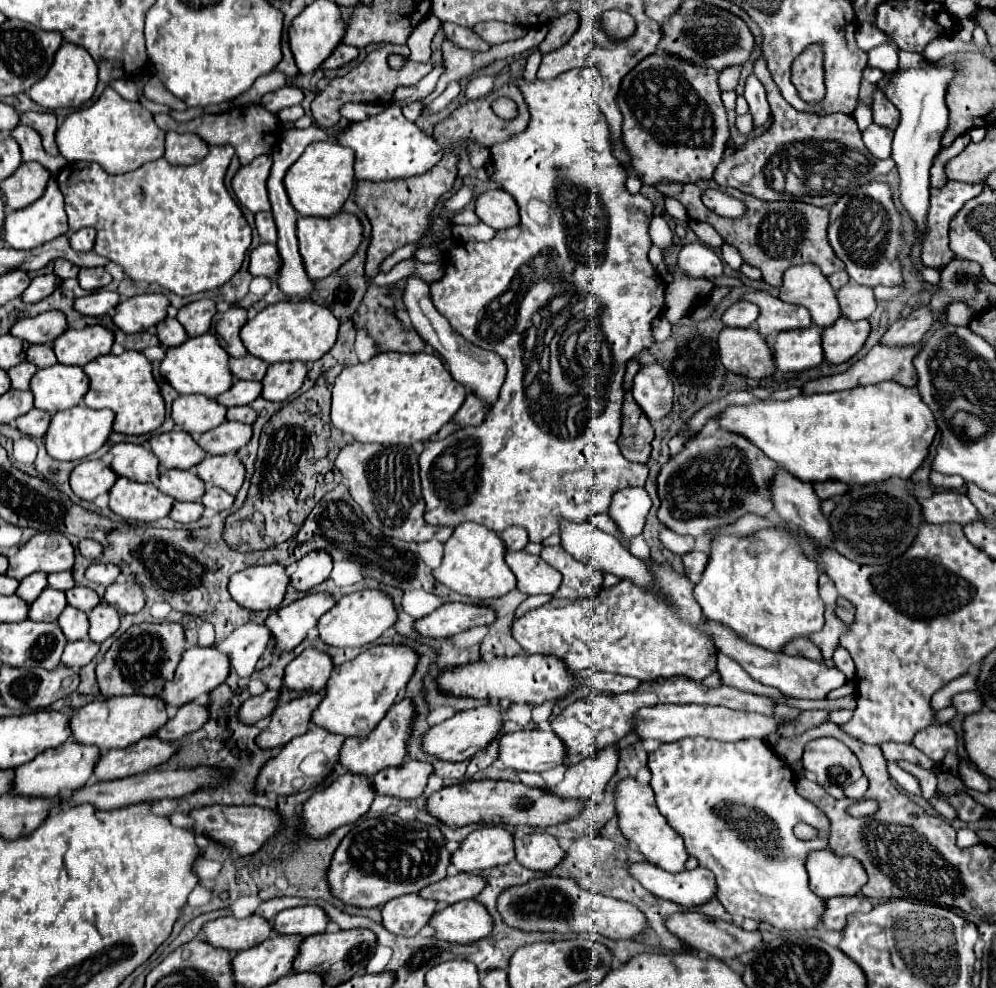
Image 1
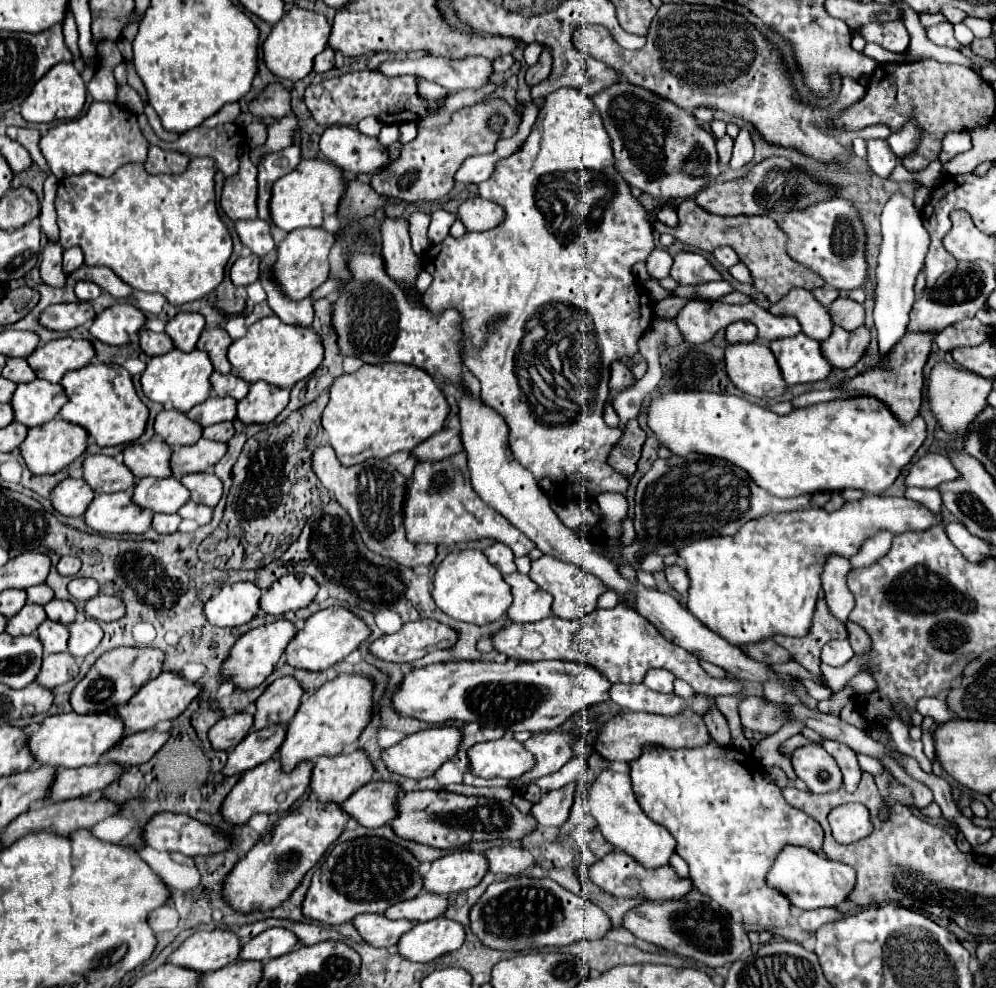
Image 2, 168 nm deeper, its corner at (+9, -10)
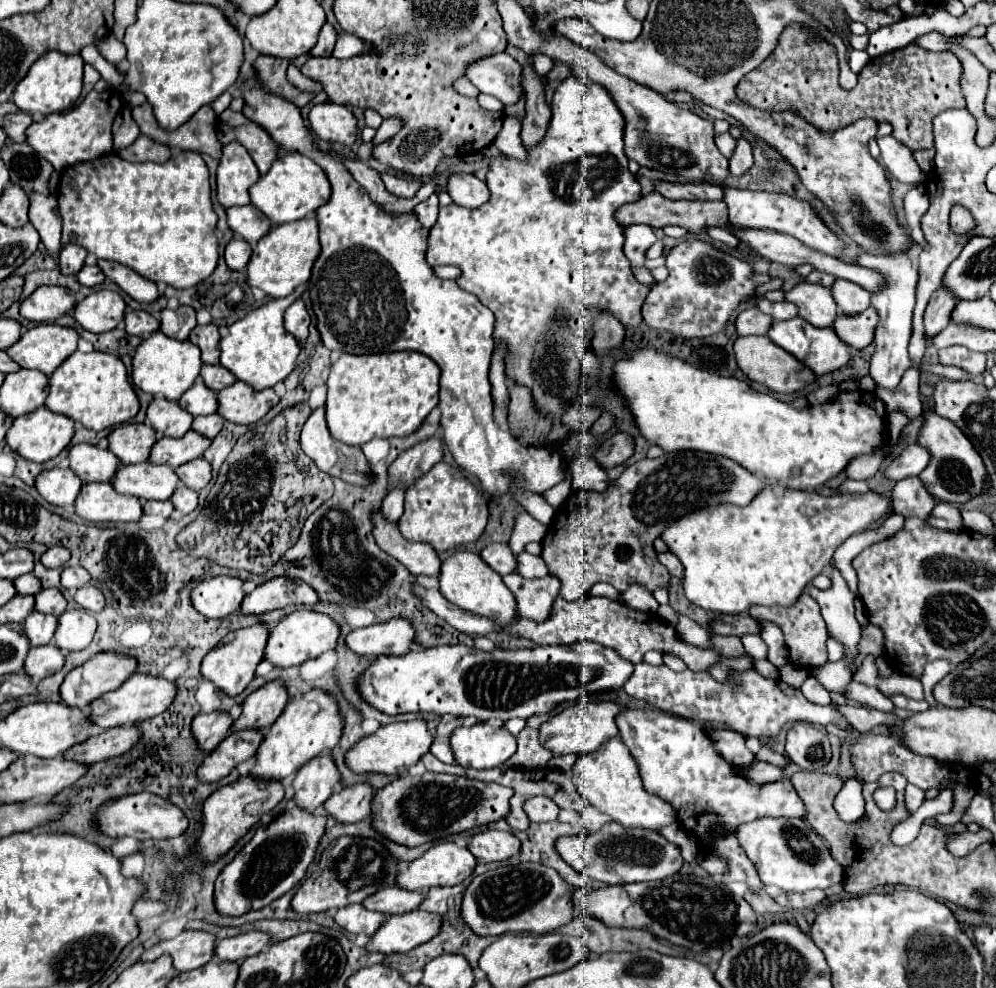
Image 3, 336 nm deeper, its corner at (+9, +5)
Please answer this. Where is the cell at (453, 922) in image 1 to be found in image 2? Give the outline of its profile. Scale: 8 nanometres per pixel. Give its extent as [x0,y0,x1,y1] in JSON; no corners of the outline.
[398,918,464,962]

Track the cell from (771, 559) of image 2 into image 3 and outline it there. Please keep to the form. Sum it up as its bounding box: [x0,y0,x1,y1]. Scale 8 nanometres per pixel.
[662,485,892,615]

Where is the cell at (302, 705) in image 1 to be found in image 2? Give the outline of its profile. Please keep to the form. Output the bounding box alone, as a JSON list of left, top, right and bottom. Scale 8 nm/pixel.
[222,724,284,776]

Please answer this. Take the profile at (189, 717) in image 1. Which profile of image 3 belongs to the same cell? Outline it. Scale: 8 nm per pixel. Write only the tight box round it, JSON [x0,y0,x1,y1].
[64,725,142,765]

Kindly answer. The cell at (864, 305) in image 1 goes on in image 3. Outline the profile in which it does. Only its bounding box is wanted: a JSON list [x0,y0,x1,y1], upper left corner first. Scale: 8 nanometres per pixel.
[832,279,870,315]

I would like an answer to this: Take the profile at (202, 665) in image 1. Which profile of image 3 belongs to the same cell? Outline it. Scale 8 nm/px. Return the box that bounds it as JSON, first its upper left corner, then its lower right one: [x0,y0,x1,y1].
[90,673,178,729]

